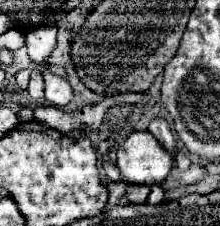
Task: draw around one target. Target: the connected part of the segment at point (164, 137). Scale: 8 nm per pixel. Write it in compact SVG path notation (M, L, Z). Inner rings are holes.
M155 117L151 123L149 123L149 131L153 133L153 137L169 151L169 153L177 153L177 147L175 147L175 139L173 139L173 133L167 125L167 121L163 117Z

